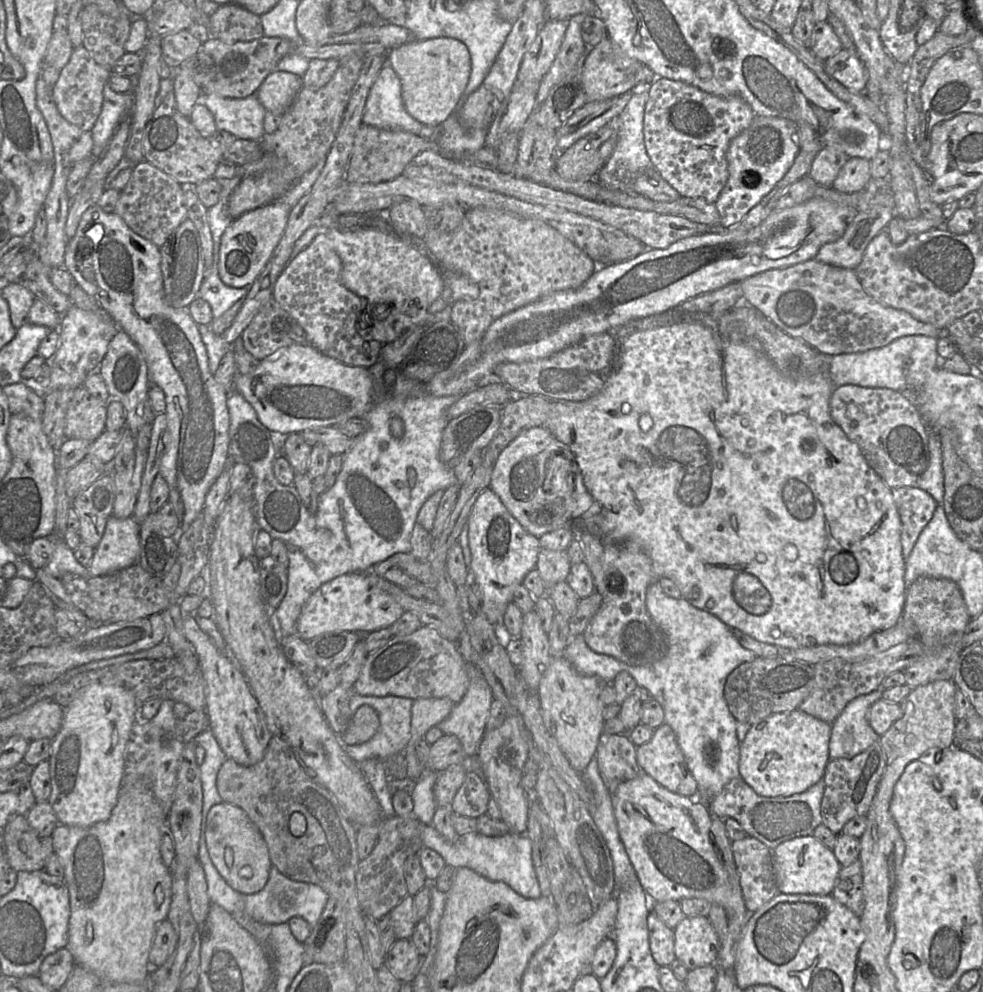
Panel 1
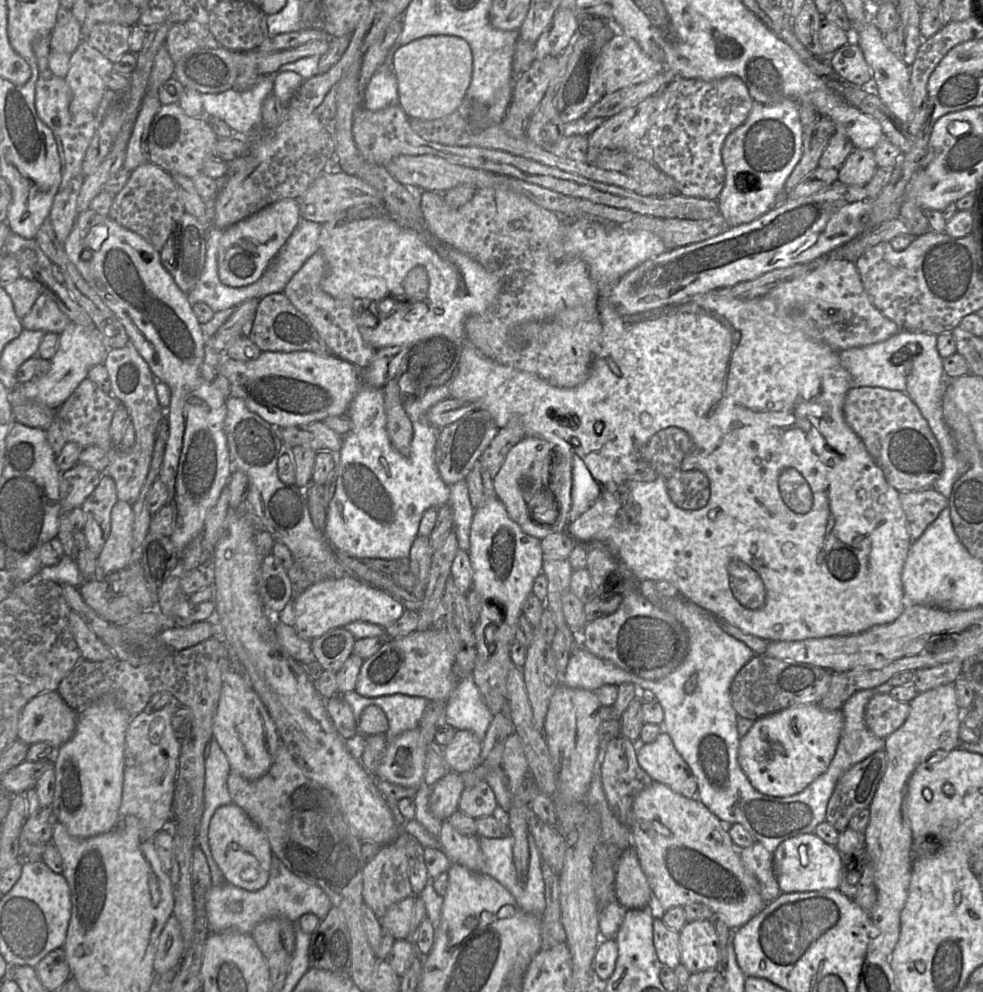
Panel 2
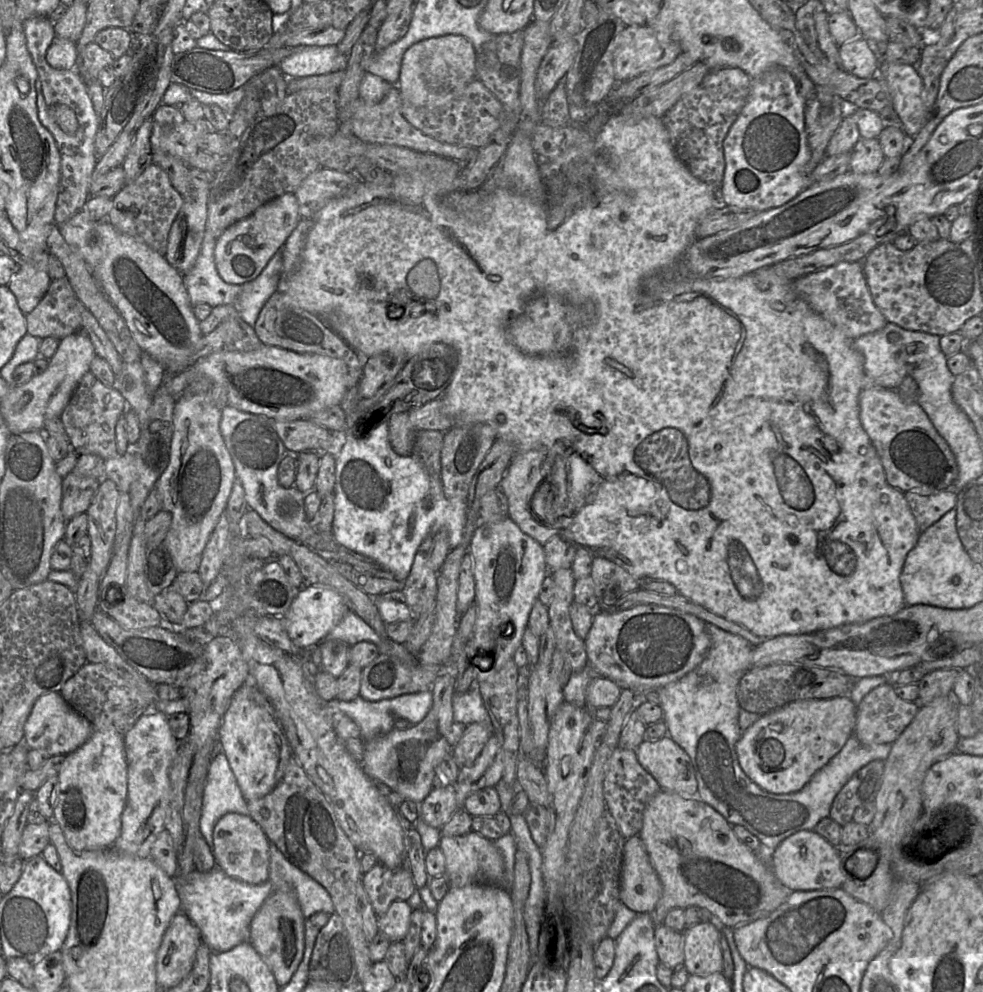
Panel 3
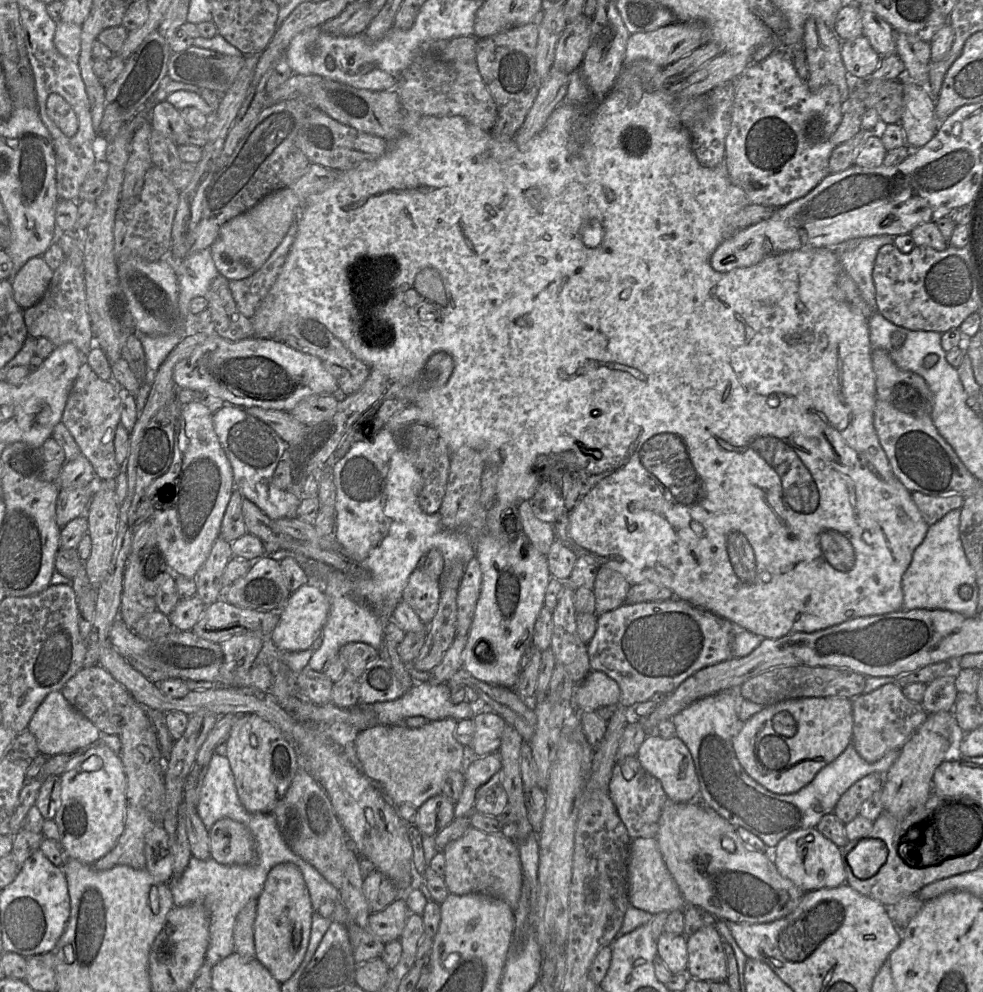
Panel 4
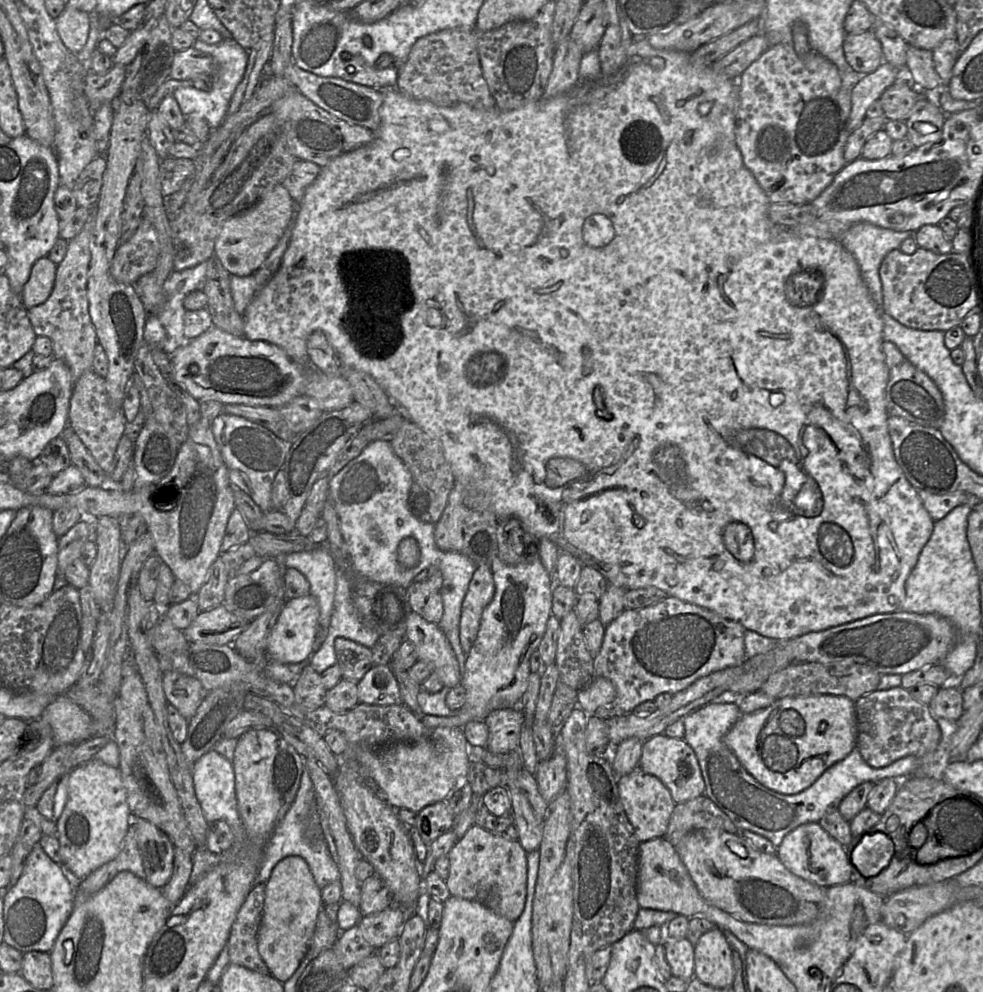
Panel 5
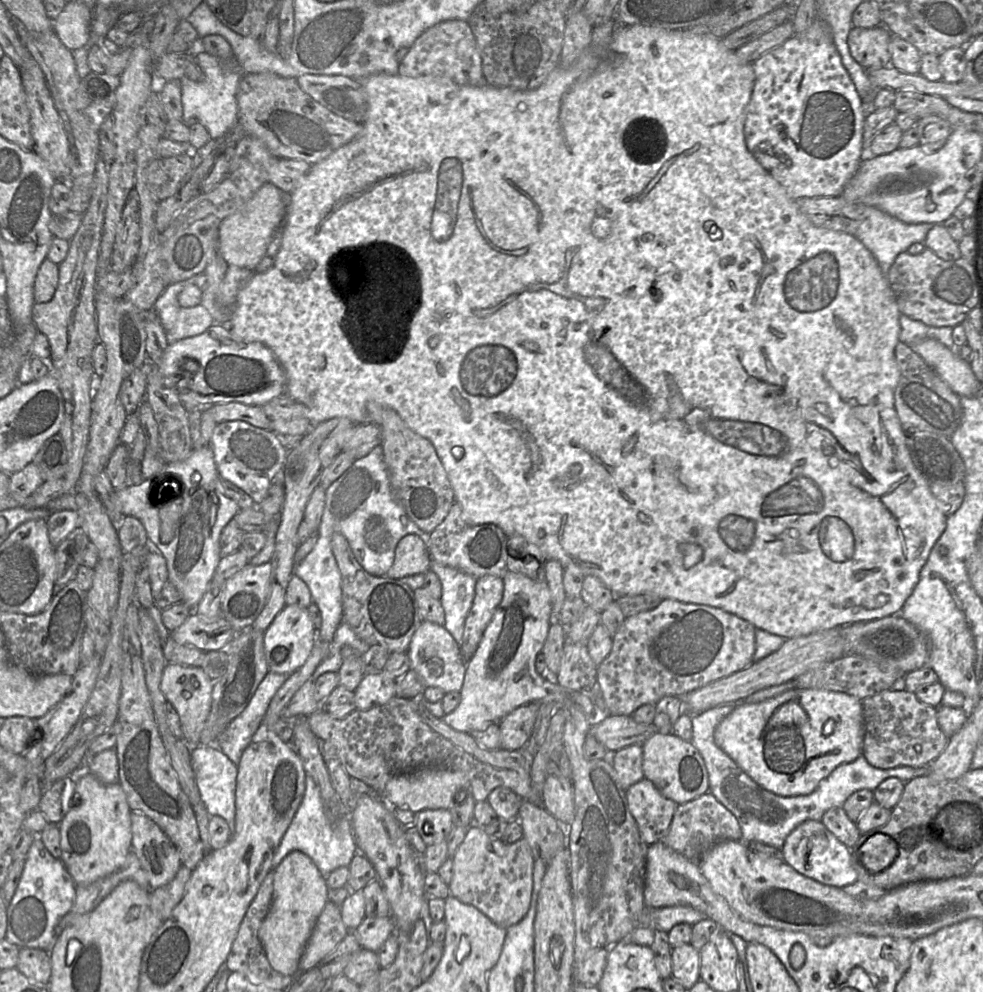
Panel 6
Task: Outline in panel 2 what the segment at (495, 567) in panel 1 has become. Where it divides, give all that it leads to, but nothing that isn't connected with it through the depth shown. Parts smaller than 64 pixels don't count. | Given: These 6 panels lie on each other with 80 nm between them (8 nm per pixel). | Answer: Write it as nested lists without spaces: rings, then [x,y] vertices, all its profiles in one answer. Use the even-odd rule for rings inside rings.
[[[496,497],[489,499],[480,508],[474,510],[470,528],[469,556],[472,571],[472,588],[481,598],[481,610],[473,633],[475,644],[485,644],[494,649],[489,659],[509,659],[510,647],[515,641],[517,622],[522,615],[522,606],[529,594],[532,593],[534,579],[542,573],[543,551],[541,541],[522,531],[512,520],[503,503]]]

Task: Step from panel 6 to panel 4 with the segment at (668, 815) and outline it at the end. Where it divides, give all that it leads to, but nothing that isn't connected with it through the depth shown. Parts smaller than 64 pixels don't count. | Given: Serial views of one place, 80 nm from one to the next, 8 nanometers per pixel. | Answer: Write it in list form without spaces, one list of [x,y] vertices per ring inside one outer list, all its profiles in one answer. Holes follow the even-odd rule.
[[[636,756],[616,761],[607,791],[632,840],[656,836],[660,815],[669,799],[661,782],[641,766]]]

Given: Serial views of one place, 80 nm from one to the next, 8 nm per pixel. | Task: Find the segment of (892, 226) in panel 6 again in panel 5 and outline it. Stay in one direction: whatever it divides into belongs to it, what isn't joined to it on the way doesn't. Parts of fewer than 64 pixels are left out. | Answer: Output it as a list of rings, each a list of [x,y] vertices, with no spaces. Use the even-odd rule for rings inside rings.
[[[859,222],[851,226],[840,239],[842,246],[855,257],[870,295],[882,310],[882,283],[879,267],[884,257],[893,249],[900,249],[901,243],[915,232],[898,232]]]

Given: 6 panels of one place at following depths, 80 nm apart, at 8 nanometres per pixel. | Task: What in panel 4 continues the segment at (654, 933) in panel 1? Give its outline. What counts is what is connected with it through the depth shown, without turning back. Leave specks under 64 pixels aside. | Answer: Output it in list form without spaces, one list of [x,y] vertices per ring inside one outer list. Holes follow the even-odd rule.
[[[664,932],[657,940],[657,952],[672,974],[686,973],[688,964],[687,937]]]

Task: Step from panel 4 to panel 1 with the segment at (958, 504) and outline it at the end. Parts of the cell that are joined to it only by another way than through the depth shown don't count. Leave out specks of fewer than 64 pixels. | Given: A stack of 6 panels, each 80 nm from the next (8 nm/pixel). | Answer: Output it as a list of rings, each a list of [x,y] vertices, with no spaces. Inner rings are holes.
[[[917,487],[892,489],[892,496],[901,520],[901,545],[905,560],[938,506],[935,499]]]

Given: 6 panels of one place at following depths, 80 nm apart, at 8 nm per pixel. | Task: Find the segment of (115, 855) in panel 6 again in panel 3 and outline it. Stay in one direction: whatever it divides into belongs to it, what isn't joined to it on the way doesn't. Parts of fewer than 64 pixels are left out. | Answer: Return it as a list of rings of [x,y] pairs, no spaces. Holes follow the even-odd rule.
[[[93,729],[90,738],[66,755],[58,772],[59,795],[53,820],[62,829],[65,840],[74,851],[110,849],[121,832],[121,817],[127,799],[127,760],[124,736],[116,729]]]

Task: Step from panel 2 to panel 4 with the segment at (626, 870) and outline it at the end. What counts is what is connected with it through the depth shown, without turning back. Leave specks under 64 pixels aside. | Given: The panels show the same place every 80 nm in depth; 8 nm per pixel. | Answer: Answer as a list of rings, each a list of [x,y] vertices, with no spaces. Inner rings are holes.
[[[655,837],[632,840],[628,863],[628,888],[630,905],[653,915],[675,910],[684,911],[688,906],[665,865]]]

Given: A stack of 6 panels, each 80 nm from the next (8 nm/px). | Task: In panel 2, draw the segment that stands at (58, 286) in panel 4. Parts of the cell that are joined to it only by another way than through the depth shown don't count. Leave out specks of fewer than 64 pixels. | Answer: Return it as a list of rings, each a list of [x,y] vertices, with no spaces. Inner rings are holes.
[[[48,290],[43,291],[21,321],[24,329],[52,332],[58,335],[71,322],[69,317],[60,310],[54,296]]]

